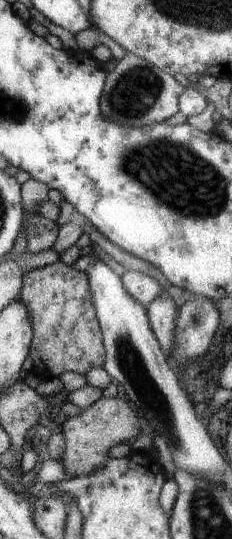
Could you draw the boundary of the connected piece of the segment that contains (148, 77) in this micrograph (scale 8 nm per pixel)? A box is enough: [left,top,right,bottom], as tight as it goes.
[100,52,189,128]

